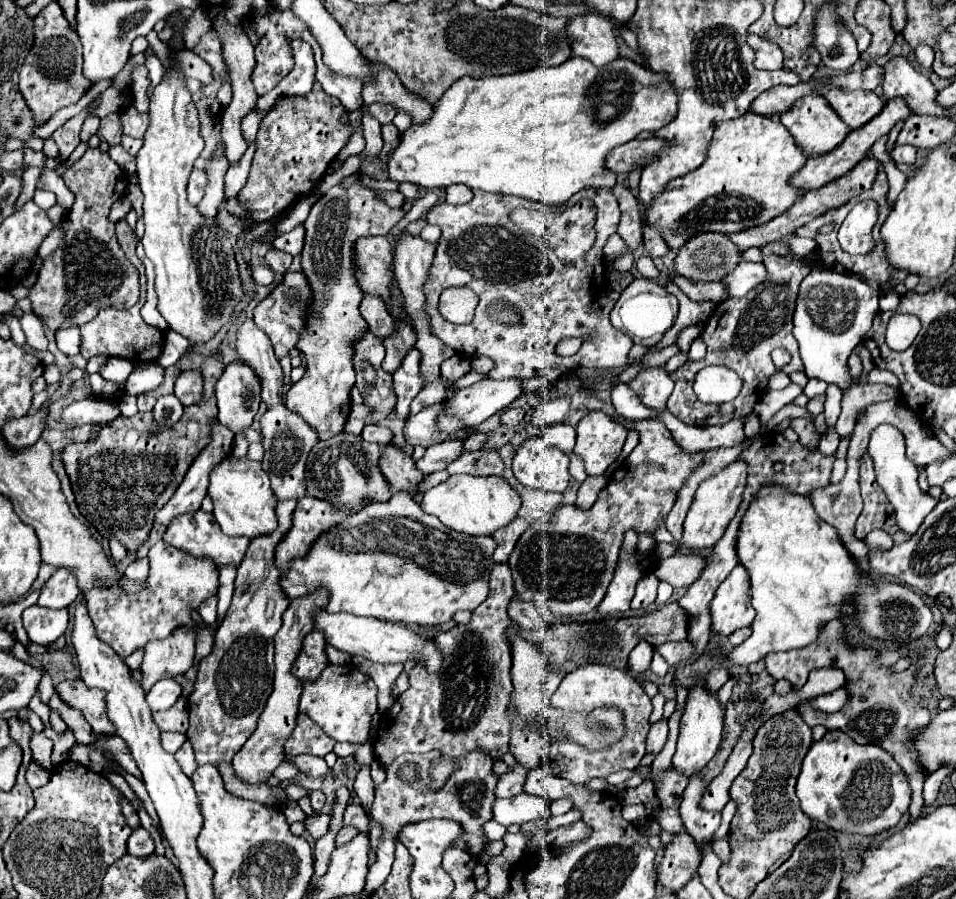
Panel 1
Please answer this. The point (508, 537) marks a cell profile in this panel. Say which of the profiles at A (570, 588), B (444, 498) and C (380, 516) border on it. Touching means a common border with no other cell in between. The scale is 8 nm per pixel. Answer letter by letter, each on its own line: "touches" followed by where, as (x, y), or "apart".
A: touches (517, 542)
B: touches (505, 526)
C: touches (494, 549)

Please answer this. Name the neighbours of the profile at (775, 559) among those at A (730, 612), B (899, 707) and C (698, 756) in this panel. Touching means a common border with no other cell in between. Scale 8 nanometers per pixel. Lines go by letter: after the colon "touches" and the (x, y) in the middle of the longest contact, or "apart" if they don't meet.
A: touches (750, 591)
B: touches (806, 645)
C: touches (707, 690)

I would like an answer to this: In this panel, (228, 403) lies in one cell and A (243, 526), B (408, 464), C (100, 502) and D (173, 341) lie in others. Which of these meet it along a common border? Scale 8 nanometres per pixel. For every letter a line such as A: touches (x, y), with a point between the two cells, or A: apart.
A: touches (237, 456)
B: apart
C: touches (214, 392)
D: apart

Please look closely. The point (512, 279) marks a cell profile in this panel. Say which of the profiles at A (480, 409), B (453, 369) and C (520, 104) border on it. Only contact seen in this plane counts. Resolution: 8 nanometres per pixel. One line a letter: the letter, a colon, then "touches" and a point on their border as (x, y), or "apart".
A: touches (501, 379)
B: touches (463, 354)
C: touches (503, 194)

